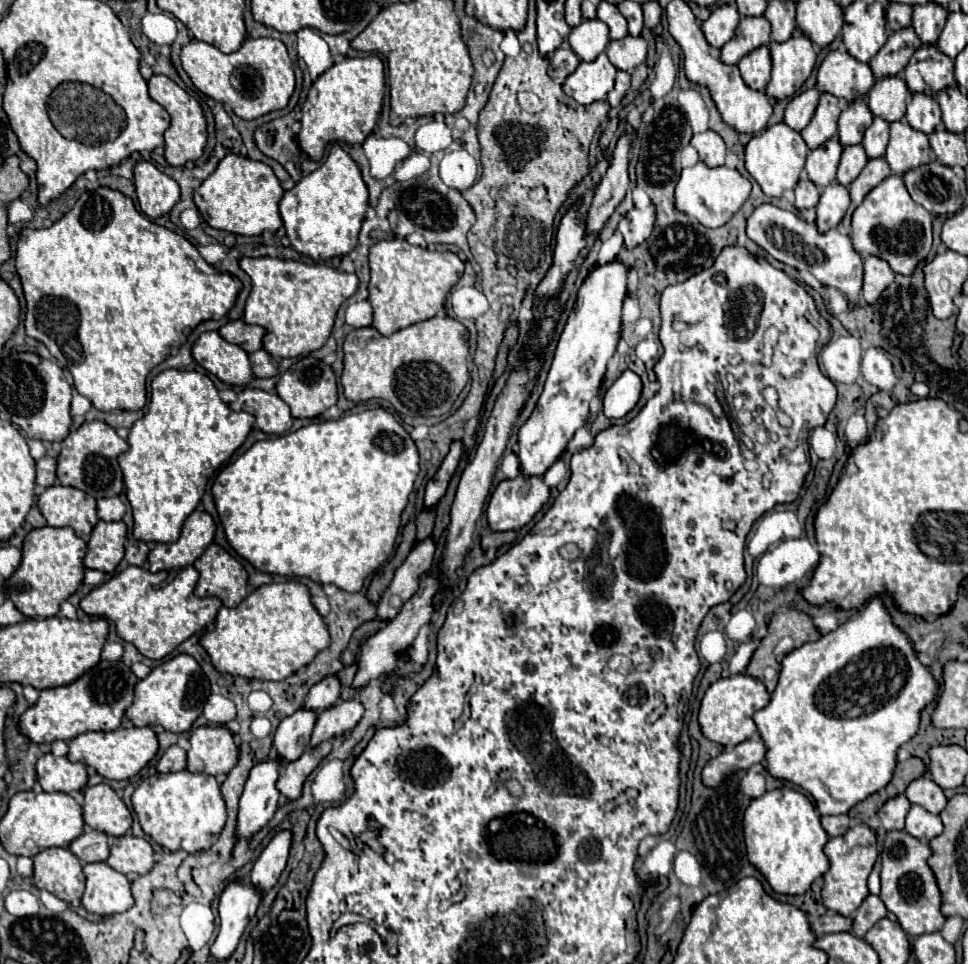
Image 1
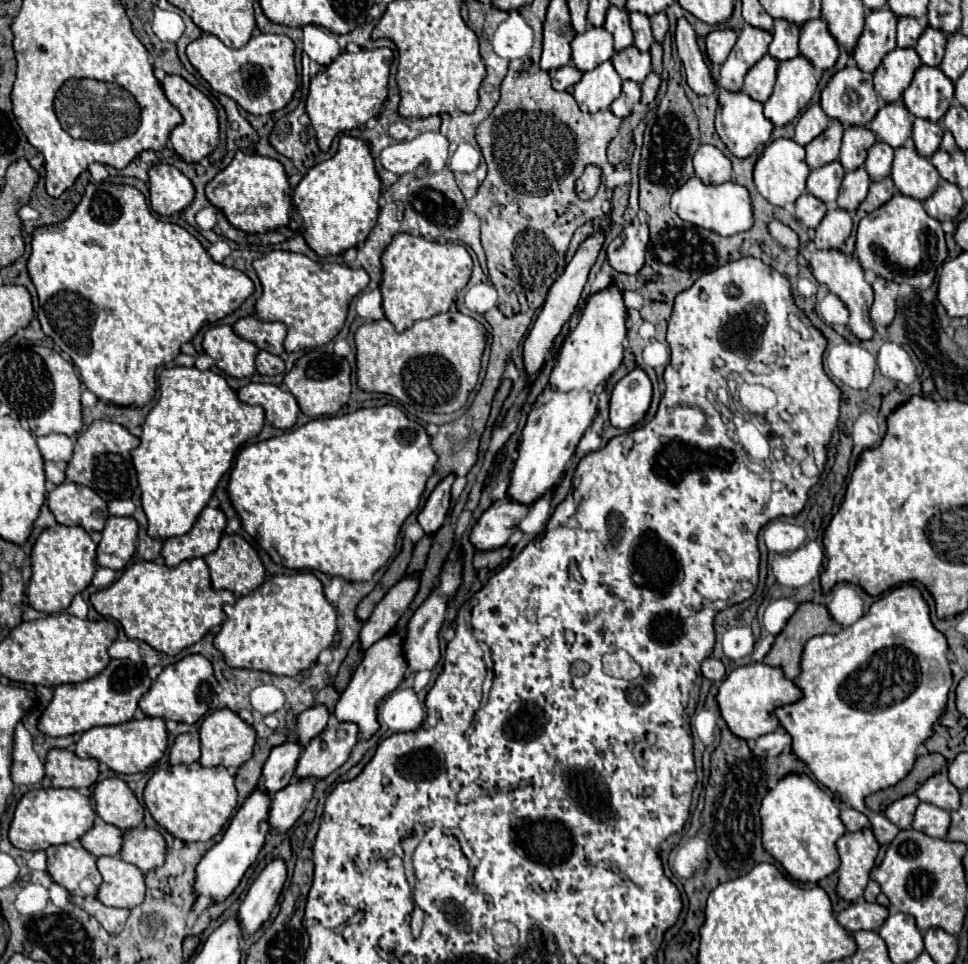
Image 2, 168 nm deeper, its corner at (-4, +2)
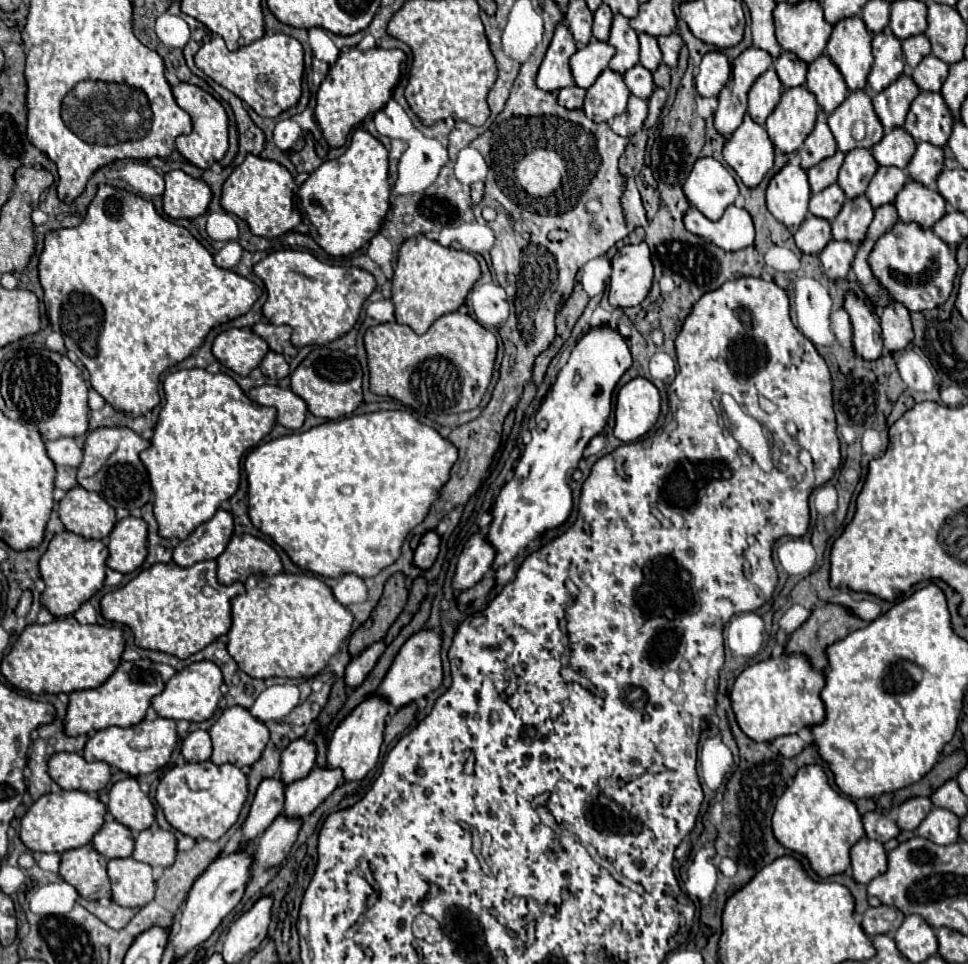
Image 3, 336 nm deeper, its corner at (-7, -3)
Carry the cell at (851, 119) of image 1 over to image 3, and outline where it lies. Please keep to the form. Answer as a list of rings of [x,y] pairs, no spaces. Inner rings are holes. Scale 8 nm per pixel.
[[[863,149],[849,151],[839,169],[839,181],[837,181],[837,185],[845,193],[845,199],[857,199],[865,195],[867,185],[875,175],[877,167],[879,165],[875,163],[871,151],[863,151]]]

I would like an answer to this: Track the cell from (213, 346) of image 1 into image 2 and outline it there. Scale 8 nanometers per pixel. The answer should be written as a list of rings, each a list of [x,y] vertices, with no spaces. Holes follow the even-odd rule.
[[[214,326],[204,334],[204,352],[216,360],[216,366],[234,378],[250,378],[256,372],[254,358],[258,348],[238,338],[230,326]]]

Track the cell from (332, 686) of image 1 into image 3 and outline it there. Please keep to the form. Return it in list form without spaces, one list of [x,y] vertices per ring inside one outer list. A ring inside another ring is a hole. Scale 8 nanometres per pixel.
[[[305,737],[293,741],[281,755],[281,781],[283,785],[291,785],[303,777],[309,775],[309,771],[315,765],[315,743],[307,741]]]

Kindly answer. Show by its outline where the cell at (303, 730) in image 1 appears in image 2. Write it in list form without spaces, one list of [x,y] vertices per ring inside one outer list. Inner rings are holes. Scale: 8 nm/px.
[[[286,740],[280,746],[274,746],[262,770],[264,790],[274,794],[276,790],[282,790],[286,784],[290,784],[300,754],[302,754],[302,744],[298,740]]]

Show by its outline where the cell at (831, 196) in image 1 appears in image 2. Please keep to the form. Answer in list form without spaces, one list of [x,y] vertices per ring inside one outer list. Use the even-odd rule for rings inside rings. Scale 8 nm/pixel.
[[[844,208],[826,210],[822,222],[816,228],[814,244],[816,248],[842,248],[844,240],[852,230],[852,214]]]

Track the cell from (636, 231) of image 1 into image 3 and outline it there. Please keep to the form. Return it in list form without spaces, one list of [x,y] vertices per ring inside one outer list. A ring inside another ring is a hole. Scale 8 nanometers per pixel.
[[[639,243],[617,249],[611,267],[609,303],[621,309],[639,305],[647,297],[653,281],[653,265],[647,245]]]

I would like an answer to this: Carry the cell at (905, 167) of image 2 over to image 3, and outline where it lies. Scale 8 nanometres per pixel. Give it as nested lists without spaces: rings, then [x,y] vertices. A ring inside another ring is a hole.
[[[909,181],[907,187],[899,191],[895,209],[899,221],[917,223],[921,229],[931,229],[947,213],[945,199],[929,187],[919,187],[915,181]]]

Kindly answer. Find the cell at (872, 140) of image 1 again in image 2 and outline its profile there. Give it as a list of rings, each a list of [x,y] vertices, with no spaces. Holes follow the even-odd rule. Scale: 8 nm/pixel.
[[[878,140],[874,146],[870,146],[868,158],[864,162],[864,168],[868,170],[870,180],[886,178],[890,174],[890,168],[892,168],[892,158],[894,158],[894,150],[886,142]]]

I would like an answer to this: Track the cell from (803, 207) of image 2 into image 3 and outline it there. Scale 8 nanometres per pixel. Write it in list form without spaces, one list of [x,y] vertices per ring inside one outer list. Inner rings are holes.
[[[809,215],[795,231],[795,243],[799,251],[807,255],[819,255],[829,241],[831,241],[829,223],[823,223],[823,219],[815,219],[815,215]]]

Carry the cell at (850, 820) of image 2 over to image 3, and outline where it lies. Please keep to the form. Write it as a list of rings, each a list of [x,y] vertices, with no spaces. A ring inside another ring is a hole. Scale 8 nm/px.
[[[867,813],[863,817],[865,823],[865,833],[869,839],[875,839],[879,843],[887,843],[889,839],[895,839],[899,835],[899,827],[895,821],[885,817],[883,813]]]

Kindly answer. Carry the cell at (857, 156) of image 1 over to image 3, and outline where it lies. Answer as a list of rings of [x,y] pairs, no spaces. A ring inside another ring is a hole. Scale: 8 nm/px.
[[[867,197],[845,201],[841,213],[835,217],[835,223],[831,223],[833,239],[861,245],[871,225],[871,219],[873,219],[873,211],[871,211],[871,203],[867,203]]]

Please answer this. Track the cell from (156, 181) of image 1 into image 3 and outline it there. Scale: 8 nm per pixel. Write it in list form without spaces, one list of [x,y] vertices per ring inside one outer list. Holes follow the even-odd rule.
[[[169,171],[165,175],[163,209],[173,219],[193,219],[207,211],[211,203],[211,189],[205,181],[193,179],[183,171]]]

